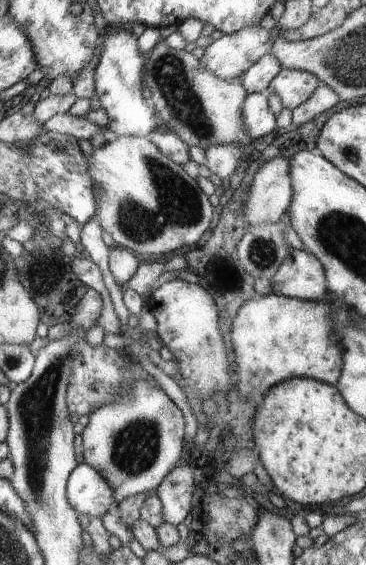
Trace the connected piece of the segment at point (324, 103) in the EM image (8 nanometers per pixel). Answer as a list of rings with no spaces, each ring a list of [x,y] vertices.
[[[320,82],[319,87],[312,93],[312,96],[298,108],[292,110],[293,128],[298,128],[310,121],[310,119],[330,111],[334,105],[340,103],[338,97],[339,95],[330,86]]]

